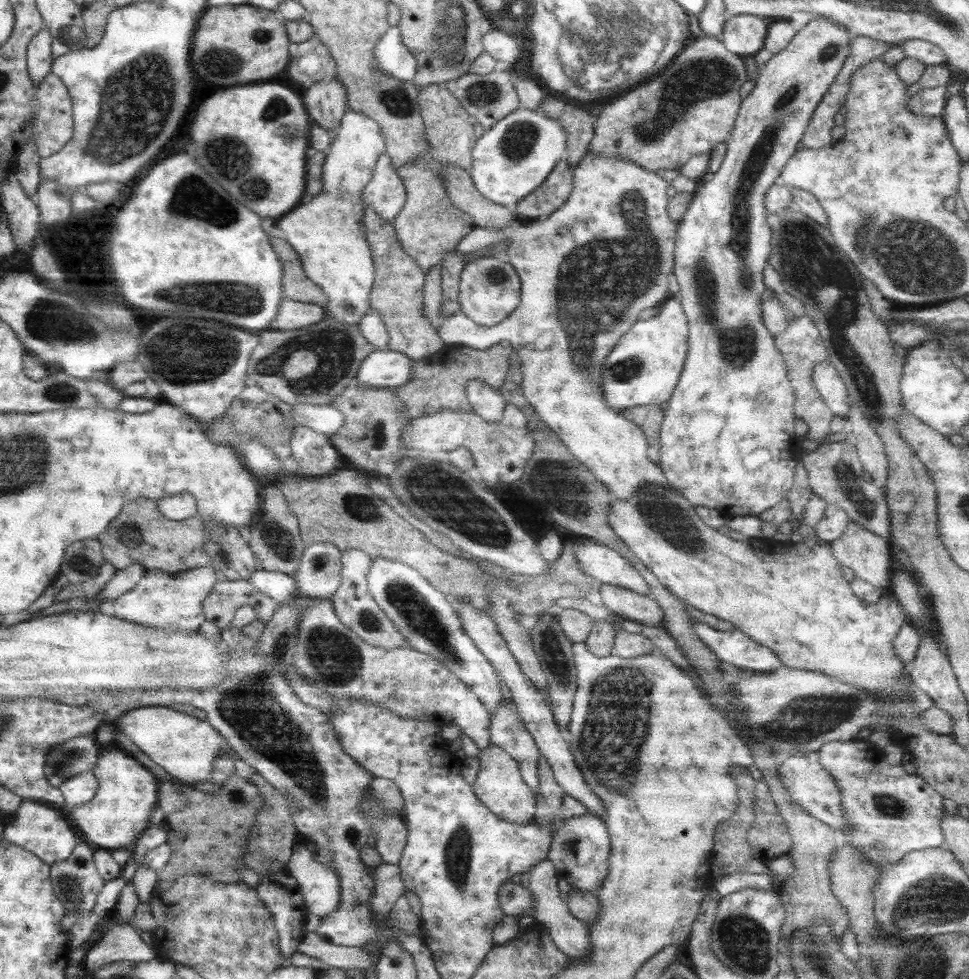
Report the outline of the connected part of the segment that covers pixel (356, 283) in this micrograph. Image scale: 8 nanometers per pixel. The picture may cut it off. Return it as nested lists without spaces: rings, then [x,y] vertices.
[[[348,108],[342,117],[340,126],[333,133],[334,139],[325,156],[321,168],[321,189],[313,199],[306,204],[298,204],[290,212],[281,217],[278,227],[284,232],[284,240],[296,251],[304,274],[316,283],[328,297],[324,307],[325,318],[333,318],[346,324],[358,324],[371,308],[370,294],[375,280],[375,268],[364,233],[366,228],[362,225],[365,202],[362,191],[371,182],[373,170],[378,157],[385,153],[385,138],[382,136],[380,125],[360,111]]]

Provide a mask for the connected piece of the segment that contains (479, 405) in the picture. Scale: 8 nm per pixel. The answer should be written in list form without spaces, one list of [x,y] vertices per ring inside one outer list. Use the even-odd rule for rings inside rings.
[[[473,378],[467,384],[466,392],[468,402],[473,408],[473,412],[478,413],[480,418],[488,422],[500,420],[506,405],[503,396],[497,389],[482,382],[478,378]]]

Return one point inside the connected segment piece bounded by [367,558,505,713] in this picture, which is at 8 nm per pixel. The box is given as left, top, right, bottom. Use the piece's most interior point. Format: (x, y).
(427, 619)

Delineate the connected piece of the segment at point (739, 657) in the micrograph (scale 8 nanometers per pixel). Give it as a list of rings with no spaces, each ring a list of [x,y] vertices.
[[[699,622],[694,623],[694,628],[700,640],[728,664],[762,672],[783,666],[779,656],[771,648],[758,644],[736,628],[732,631],[720,631]]]

